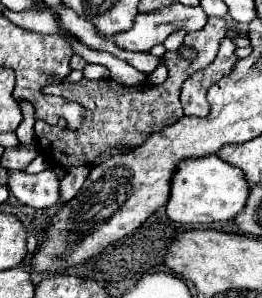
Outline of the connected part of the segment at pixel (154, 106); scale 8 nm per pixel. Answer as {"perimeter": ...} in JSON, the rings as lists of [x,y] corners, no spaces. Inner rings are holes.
{"perimeter":[[[209,18],[207,24],[197,30],[189,32],[185,36],[185,46],[195,48],[199,54],[195,60],[183,60],[179,52],[167,52],[167,66],[169,66],[169,76],[163,84],[153,86],[153,84],[141,84],[141,86],[123,86],[117,84],[111,78],[103,80],[87,80],[83,78],[81,82],[75,84],[51,84],[43,88],[43,94],[51,96],[63,96],[71,102],[79,102],[87,108],[87,122],[83,122],[83,128],[75,132],[67,132],[63,124],[51,126],[47,122],[37,122],[35,124],[35,136],[39,146],[43,148],[43,154],[49,164],[57,164],[65,170],[73,166],[85,166],[91,168],[95,164],[95,158],[99,158],[103,152],[111,148],[137,148],[141,146],[151,134],[163,130],[165,126],[177,122],[177,118],[183,118],[181,102],[179,102],[179,92],[181,84],[193,76],[195,72],[207,68],[219,50],[221,38],[229,32],[227,20],[225,18]]]}

